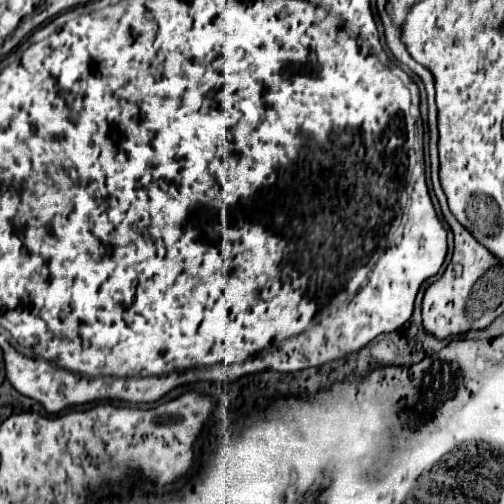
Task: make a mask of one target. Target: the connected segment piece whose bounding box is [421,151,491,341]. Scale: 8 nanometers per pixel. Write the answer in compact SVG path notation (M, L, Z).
M429 151L431 155L431 181L433 181L433 191L439 199L439 205L441 205L441 211L443 211L443 217L445 221L449 223L453 235L455 235L455 249L453 249L453 259L451 263L447 265L445 273L435 281L431 283L427 289L425 289L425 297L423 297L423 329L433 335L435 339L439 341L445 341L453 335L461 335L461 333L467 333L471 329L485 329L487 327L487 297L479 299L479 297L471 297L473 293L473 287L479 279L485 277L487 273L487 265L491 263L491 253L479 245L471 233L459 225L459 221L451 215L449 211L449 205L447 205L447 195L441 187L441 181L439 181L439 153L437 151Z

